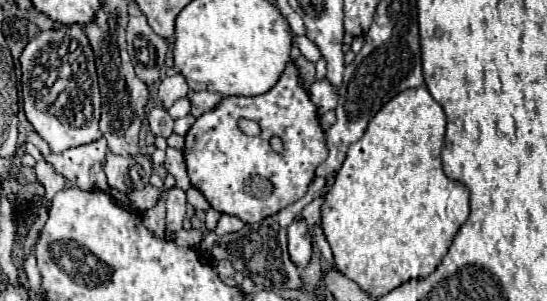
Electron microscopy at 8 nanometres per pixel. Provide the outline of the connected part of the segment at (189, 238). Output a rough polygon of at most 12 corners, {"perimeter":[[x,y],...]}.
{"perimeter":[[183,228],[175,234],[181,246],[197,248],[203,232]]}

